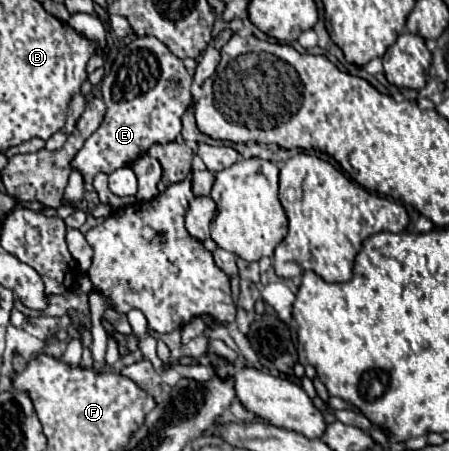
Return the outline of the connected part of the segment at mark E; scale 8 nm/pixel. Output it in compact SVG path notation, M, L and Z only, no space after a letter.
M138 36L132 40L118 52L110 72L100 82L106 116L100 128L72 158L72 168L82 174L84 182L92 182L98 172L112 174L118 168L130 166L152 144L174 142L182 130L182 114L194 102L190 84L192 76L182 60L160 40L154 40L154 36Z

